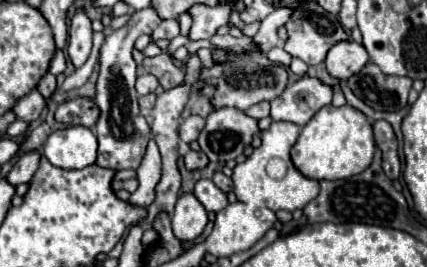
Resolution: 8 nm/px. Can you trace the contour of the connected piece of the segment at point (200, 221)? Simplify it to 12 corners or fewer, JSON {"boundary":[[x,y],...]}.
{"boundary":[[182,194],[172,214],[178,240],[196,240],[208,222],[194,194]]}

